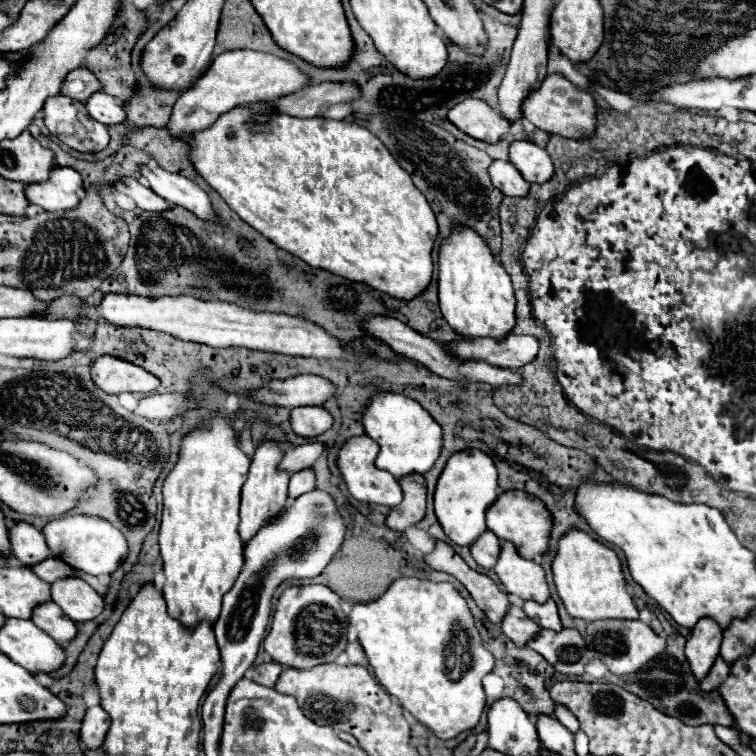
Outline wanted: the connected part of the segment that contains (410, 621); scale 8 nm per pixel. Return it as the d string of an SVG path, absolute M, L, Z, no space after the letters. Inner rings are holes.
M398 578L378 600L354 604L350 624L358 628L378 682L434 736L450 740L476 728L486 706L482 678L492 672L494 656L482 646L466 600L452 584Z

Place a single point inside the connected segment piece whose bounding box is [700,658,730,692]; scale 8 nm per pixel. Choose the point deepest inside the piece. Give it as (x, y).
(717, 675)

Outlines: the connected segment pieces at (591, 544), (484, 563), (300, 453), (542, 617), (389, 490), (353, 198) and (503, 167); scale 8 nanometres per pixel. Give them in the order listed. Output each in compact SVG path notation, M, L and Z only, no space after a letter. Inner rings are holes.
M572 528L558 540L552 574L556 592L570 616L586 622L602 618L638 618L634 600L626 592L626 580L618 554L586 532Z
M486 530L484 534L480 534L480 538L476 538L476 542L472 542L470 552L482 568L492 568L500 554L500 540L496 538L496 534Z
M308 442L302 446L294 446L284 454L280 468L290 474L306 470L316 462L316 458L322 454L322 450L324 450L324 444L320 444L320 442Z
M550 598L548 602L544 602L544 604L524 602L522 610L524 610L526 616L532 618L540 628L548 628L548 630L554 630L554 632L560 632L560 630L562 630L562 624L560 624L560 618L558 618L558 610L556 610L556 604L554 604L552 598Z
M354 436L346 440L346 444L338 452L338 470L348 486L348 492L352 498L366 502L366 504L384 504L384 506L398 506L402 502L402 490L398 486L398 480L388 474L386 470L378 470L374 466L374 460L378 456L378 444L368 436Z
M266 102L238 106L222 114L208 130L194 134L190 138L190 162L196 172L246 224L308 262L308 266L350 278L404 302L422 294L432 278L432 248L438 222L424 194L416 190L408 172L388 154L388 148L368 130L342 120L300 120L276 114L266 124L252 126L248 120L264 112L264 108L268 112ZM228 132L234 132L232 140Z
M494 160L492 166L488 168L488 174L492 178L492 184L504 194L504 196L514 196L514 198L524 198L528 194L528 182L522 178L522 174L504 160Z

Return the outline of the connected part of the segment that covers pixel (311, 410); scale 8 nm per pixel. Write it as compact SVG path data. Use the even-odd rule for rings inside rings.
M300 406L290 412L290 428L296 436L316 438L332 426L332 416L322 406Z

